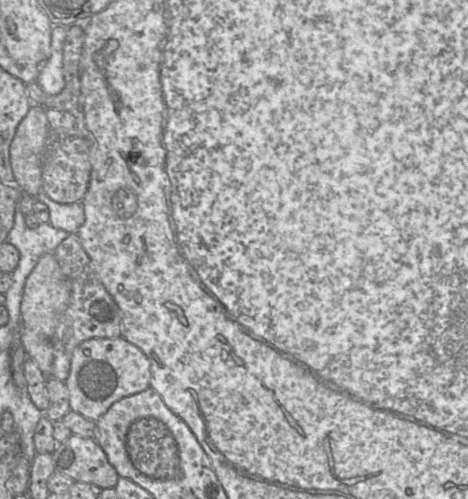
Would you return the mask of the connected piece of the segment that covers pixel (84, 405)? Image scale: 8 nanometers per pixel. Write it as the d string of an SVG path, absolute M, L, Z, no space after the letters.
M123 337L93 338L75 348L65 384L70 394L70 409L96 422L115 402L150 387L150 380L150 362L138 347Z

